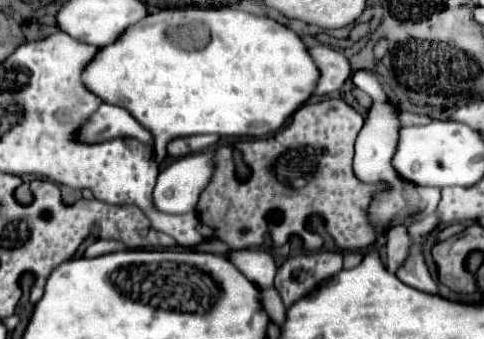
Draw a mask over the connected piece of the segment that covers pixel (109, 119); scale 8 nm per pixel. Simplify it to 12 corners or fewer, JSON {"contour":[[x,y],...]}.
{"contour":[[103,103],[75,133],[79,143],[135,137],[153,143],[123,107]]}

